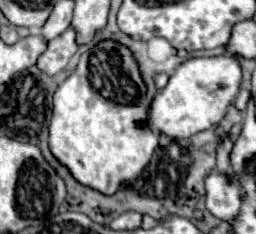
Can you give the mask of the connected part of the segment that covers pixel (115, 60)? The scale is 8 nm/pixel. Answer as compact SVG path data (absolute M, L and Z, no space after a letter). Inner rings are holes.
M102 40L80 56L76 70L54 92L50 150L80 184L114 194L144 170L158 146L158 134L140 126L148 122L148 106L146 84L130 48Z

